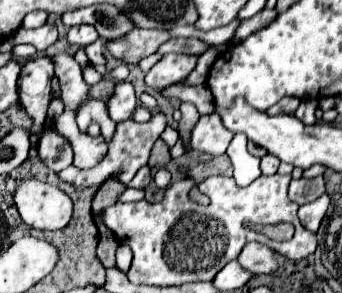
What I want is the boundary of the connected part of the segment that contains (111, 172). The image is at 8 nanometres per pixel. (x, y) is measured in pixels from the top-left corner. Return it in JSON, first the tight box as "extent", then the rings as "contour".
{"extent":[58,113,166,187],"contour":[[[156,113],[152,115],[152,119],[148,123],[136,123],[136,121],[126,121],[126,123],[120,123],[116,127],[116,133],[112,137],[112,141],[108,146],[108,155],[104,157],[102,163],[98,163],[96,167],[92,169],[76,169],[74,165],[70,165],[68,169],[64,169],[58,177],[74,187],[92,187],[101,186],[104,181],[108,179],[118,179],[120,183],[130,183],[132,177],[138,173],[140,167],[144,167],[148,163],[148,157],[150,157],[150,149],[152,145],[158,141],[160,133],[166,129],[166,117],[162,113]]]}

